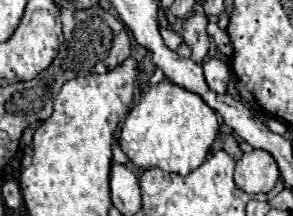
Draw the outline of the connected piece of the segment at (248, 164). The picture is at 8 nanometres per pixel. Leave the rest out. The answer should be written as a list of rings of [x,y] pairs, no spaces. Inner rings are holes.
[[[263,149],[243,153],[243,157],[235,163],[235,183],[245,193],[269,193],[275,187],[277,179],[277,161]]]

